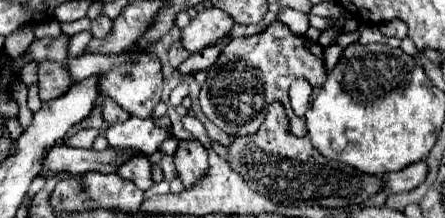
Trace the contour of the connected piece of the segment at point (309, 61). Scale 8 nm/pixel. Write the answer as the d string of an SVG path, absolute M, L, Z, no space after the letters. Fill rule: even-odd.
M272 22L262 34L234 38L224 46L202 84L200 106L202 112L226 134L252 136L262 126L268 106L278 100L286 110L290 128L296 130L298 138L302 138L306 136L306 122L292 112L288 102L288 88L296 78L306 78L310 84L326 82L324 48L318 42L292 34L282 22Z

